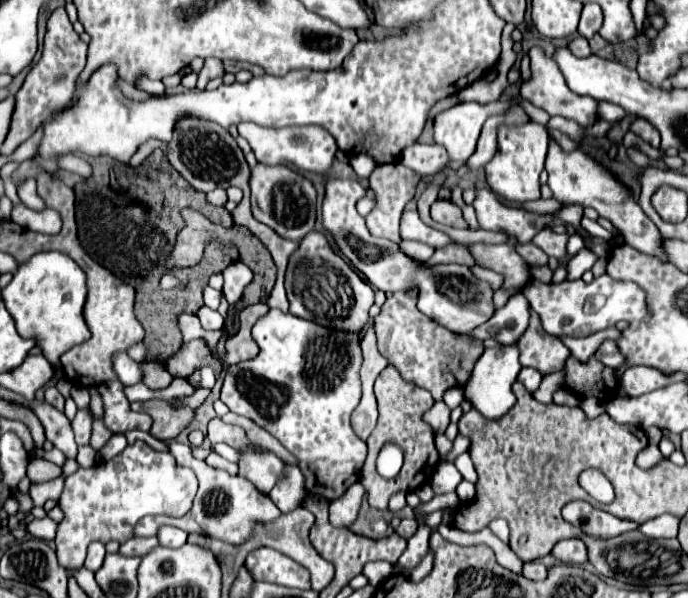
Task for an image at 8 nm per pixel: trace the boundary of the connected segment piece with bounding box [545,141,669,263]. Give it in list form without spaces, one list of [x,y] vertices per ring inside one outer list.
[[[551,141],[549,147],[549,155],[545,161],[545,169],[549,173],[547,185],[553,191],[553,199],[561,201],[561,203],[577,203],[583,207],[593,207],[599,217],[609,219],[619,233],[625,237],[625,243],[631,245],[633,249],[653,255],[663,263],[669,263],[665,245],[663,245],[663,235],[659,233],[659,229],[655,227],[655,223],[643,213],[643,209],[639,207],[639,203],[631,197],[631,193],[609,173],[605,171],[599,163],[595,163],[591,157],[587,157],[581,151],[573,151],[573,153],[563,153],[561,147]]]

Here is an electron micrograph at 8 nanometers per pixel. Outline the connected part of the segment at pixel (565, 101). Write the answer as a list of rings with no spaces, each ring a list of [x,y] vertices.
[[[533,47],[533,49],[529,51],[529,57],[531,57],[531,73],[533,73],[533,77],[531,77],[529,81],[523,81],[523,83],[521,83],[521,91],[519,91],[521,97],[523,97],[525,101],[533,103],[535,107],[547,111],[551,117],[561,115],[561,117],[565,117],[565,119],[571,119],[571,121],[579,123],[579,125],[585,127],[585,129],[591,127],[591,125],[595,125],[595,121],[599,119],[599,117],[597,117],[597,101],[591,99],[591,97],[575,95],[575,93],[567,87],[567,83],[565,83],[565,79],[563,79],[563,75],[561,75],[559,67],[555,65],[555,61],[553,61],[551,57],[545,57],[541,49]]]

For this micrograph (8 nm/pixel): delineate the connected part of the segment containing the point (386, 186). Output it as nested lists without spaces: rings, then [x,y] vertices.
[[[389,163],[389,165],[379,165],[371,177],[369,177],[369,187],[375,191],[377,195],[377,205],[375,209],[365,217],[369,231],[375,237],[385,237],[391,239],[395,243],[401,243],[401,235],[399,235],[399,223],[401,223],[401,211],[407,205],[407,201],[413,197],[415,193],[415,185],[419,183],[421,175],[417,175],[415,171],[407,169],[401,163]]]

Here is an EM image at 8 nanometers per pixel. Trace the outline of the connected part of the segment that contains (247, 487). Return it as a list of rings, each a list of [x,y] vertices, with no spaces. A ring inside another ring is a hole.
[[[173,441],[173,443],[169,443],[169,451],[173,453],[173,457],[177,459],[179,465],[193,469],[193,473],[195,473],[195,477],[197,477],[197,481],[199,481],[199,491],[197,491],[195,499],[193,499],[191,511],[189,511],[187,515],[183,515],[181,519],[169,519],[169,517],[143,517],[141,523],[135,527],[135,535],[137,535],[137,537],[151,537],[151,535],[157,535],[157,529],[159,529],[161,525],[175,525],[175,527],[181,527],[181,529],[185,529],[185,531],[189,531],[189,533],[195,533],[195,531],[199,533],[199,531],[203,531],[203,527],[223,527],[223,531],[215,531],[215,533],[199,533],[199,535],[215,537],[215,539],[221,539],[221,541],[231,543],[231,545],[243,545],[243,543],[247,543],[247,541],[251,539],[253,525],[259,525],[259,523],[271,523],[271,521],[275,521],[275,519],[281,515],[281,511],[273,505],[273,501],[271,501],[269,497],[265,497],[263,493],[259,493],[247,479],[243,479],[243,477],[227,477],[227,471],[209,467],[205,461],[195,459],[195,457],[191,455],[189,445],[183,445],[183,443],[175,443],[175,441]]]

